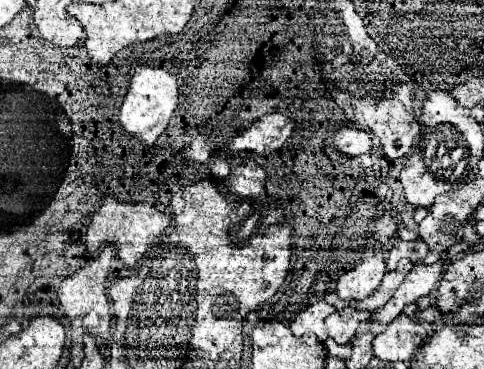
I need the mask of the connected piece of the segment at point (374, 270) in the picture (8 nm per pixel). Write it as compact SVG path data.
M370 254L362 258L352 270L340 274L336 282L336 294L346 300L360 300L372 294L386 270L386 262L380 254Z

